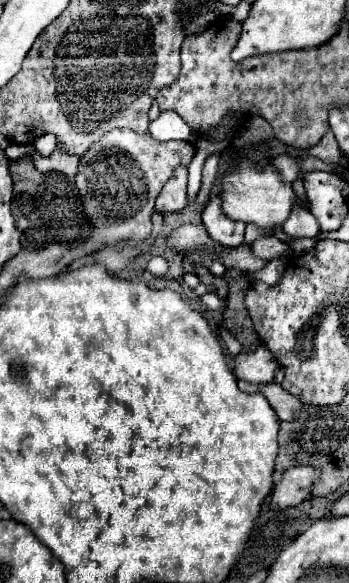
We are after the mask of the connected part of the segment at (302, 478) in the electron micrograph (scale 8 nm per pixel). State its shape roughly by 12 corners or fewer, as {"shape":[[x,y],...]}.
{"shape":[[292,466],[274,486],[272,508],[298,506],[312,494],[320,470]]}

